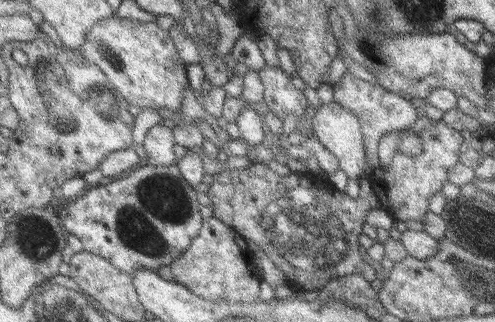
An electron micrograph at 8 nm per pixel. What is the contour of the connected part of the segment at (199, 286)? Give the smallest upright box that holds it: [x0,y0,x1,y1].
[170,217,260,303]

